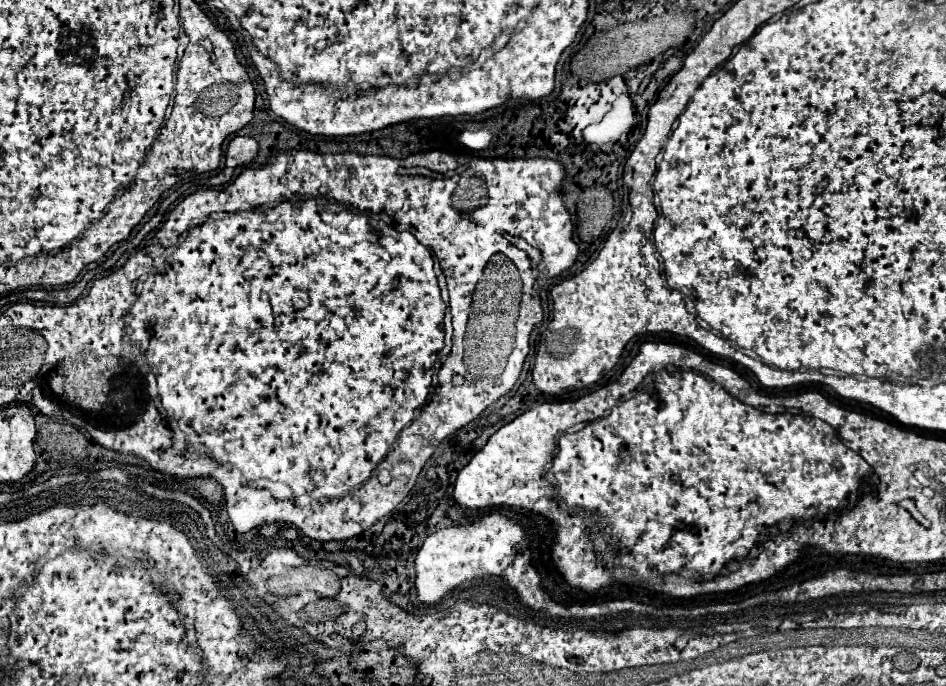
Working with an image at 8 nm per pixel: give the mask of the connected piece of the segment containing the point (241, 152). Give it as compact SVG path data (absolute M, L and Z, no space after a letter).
M236 136L230 144L228 144L228 150L226 150L226 168L224 168L224 174L228 178L232 178L232 172L238 168L238 166L246 166L250 164L258 154L258 142L250 136Z

